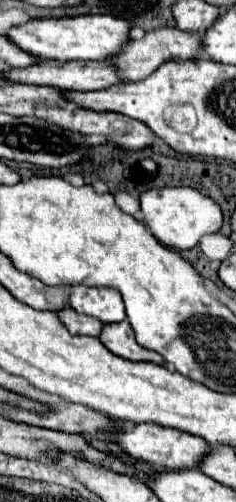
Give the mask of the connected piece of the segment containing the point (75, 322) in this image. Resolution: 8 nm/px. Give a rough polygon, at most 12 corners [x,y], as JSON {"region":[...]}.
{"region":[[66,307],[60,321],[72,335],[98,337],[102,321]]}

